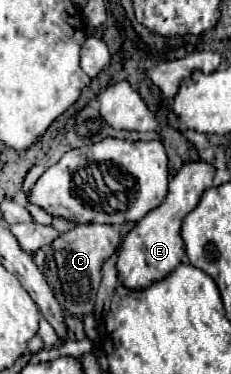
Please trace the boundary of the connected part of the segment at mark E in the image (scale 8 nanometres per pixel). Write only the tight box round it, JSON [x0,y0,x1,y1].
[117,161,215,291]

